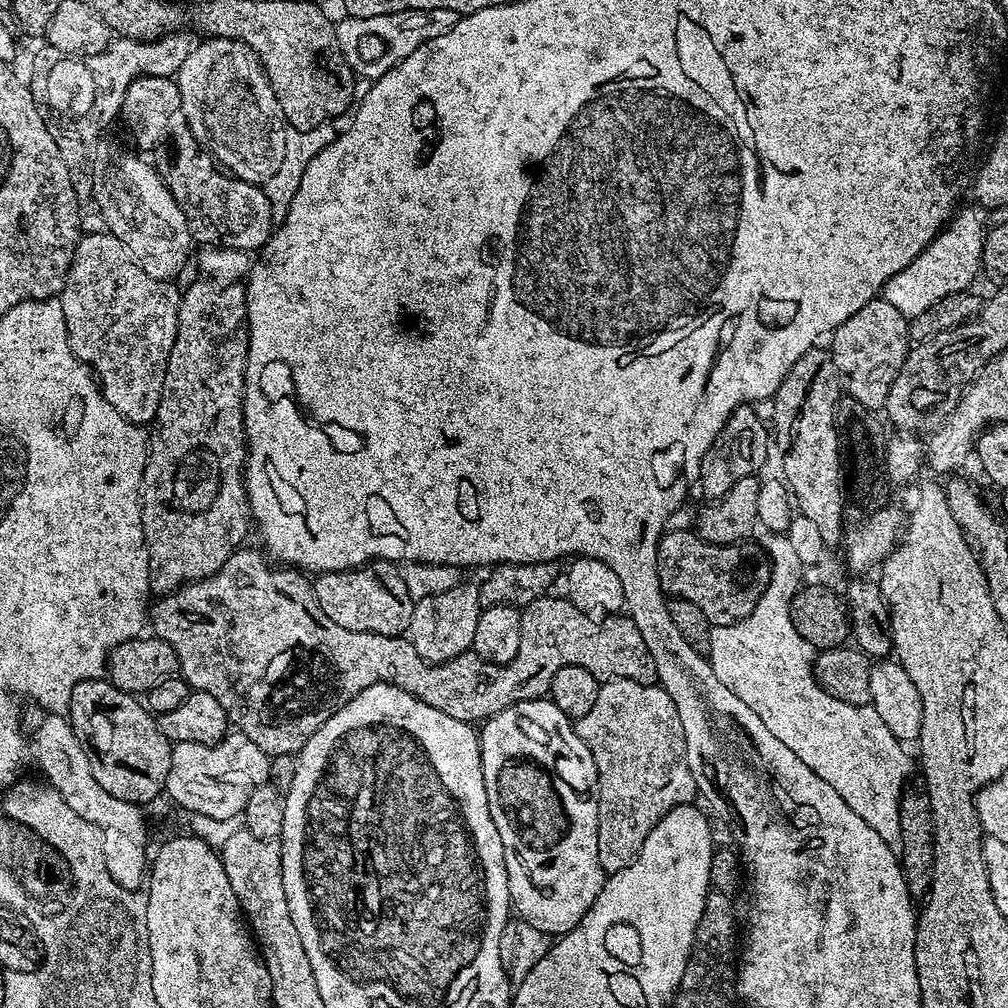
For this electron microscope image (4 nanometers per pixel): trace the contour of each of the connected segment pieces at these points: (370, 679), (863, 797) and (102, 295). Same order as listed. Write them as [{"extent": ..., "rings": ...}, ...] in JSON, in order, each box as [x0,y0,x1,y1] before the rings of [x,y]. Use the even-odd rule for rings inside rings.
[{"extent":[150,546,422,756],"rings":[[[241,546],[230,554],[226,564],[217,573],[196,583],[187,583],[171,595],[161,595],[150,608],[150,628],[157,640],[164,640],[174,646],[174,654],[178,654],[180,663],[179,675],[188,683],[189,689],[210,694],[210,698],[218,698],[222,710],[226,710],[228,723],[239,735],[250,738],[258,750],[269,756],[290,754],[296,756],[300,747],[313,736],[336,713],[339,708],[346,706],[362,690],[375,684],[398,686],[398,690],[406,690],[406,694],[414,694],[416,689],[416,663],[422,662],[422,654],[414,650],[411,639],[404,636],[387,636],[386,634],[370,634],[358,630],[346,630],[338,626],[338,622],[330,622],[326,614],[322,614],[322,606],[318,606],[318,598],[312,589],[312,580],[305,573],[291,566],[274,566],[271,559],[266,558],[263,551]]]},{"extent":[706,531,914,853],"rings":[[[761,531],[758,547],[768,557],[770,571],[768,584],[762,590],[754,610],[745,618],[730,626],[715,626],[710,634],[710,646],[706,653],[706,659],[712,663],[711,675],[726,690],[738,694],[778,742],[782,742],[798,759],[822,782],[832,786],[842,796],[842,802],[870,826],[890,846],[890,850],[899,853],[900,835],[898,834],[898,818],[900,817],[900,805],[905,795],[904,783],[908,780],[912,768],[914,772],[914,760],[908,757],[905,745],[894,734],[890,734],[886,722],[878,718],[878,710],[874,710],[871,703],[847,704],[838,698],[831,696],[822,685],[820,685],[814,665],[818,660],[817,649],[813,648],[798,630],[792,621],[792,599],[802,587],[802,565],[798,562],[798,554],[790,546],[787,535]]]},{"extent":[58,230,182,425],"rings":[[[101,230],[89,236],[88,233],[81,235],[64,289],[58,297],[66,318],[70,350],[74,350],[77,358],[92,369],[106,402],[110,402],[110,406],[114,406],[114,410],[118,410],[118,414],[132,424],[151,425],[158,414],[162,382],[166,382],[166,366],[170,362],[170,350],[174,350],[174,338],[178,334],[182,292],[176,286],[170,280],[150,278],[132,251],[113,232]]]}]

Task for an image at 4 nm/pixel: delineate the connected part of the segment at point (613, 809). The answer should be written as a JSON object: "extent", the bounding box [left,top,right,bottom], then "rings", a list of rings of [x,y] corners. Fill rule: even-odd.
{"extent":[574,680,698,874],"rings":[[[605,680],[600,685],[594,707],[577,719],[574,727],[578,738],[582,738],[590,754],[594,754],[594,766],[598,766],[598,862],[602,862],[602,870],[606,874],[626,870],[626,866],[630,866],[638,858],[642,844],[646,842],[646,836],[650,834],[650,830],[654,830],[657,822],[675,808],[692,804],[698,796],[694,774],[690,774],[690,766],[686,758],[686,742],[682,734],[682,718],[678,718],[678,706],[674,706],[670,694],[666,694],[666,690],[659,683],[639,684],[633,680]]]}

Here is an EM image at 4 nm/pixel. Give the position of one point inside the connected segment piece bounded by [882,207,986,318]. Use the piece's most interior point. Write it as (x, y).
(949, 265)

